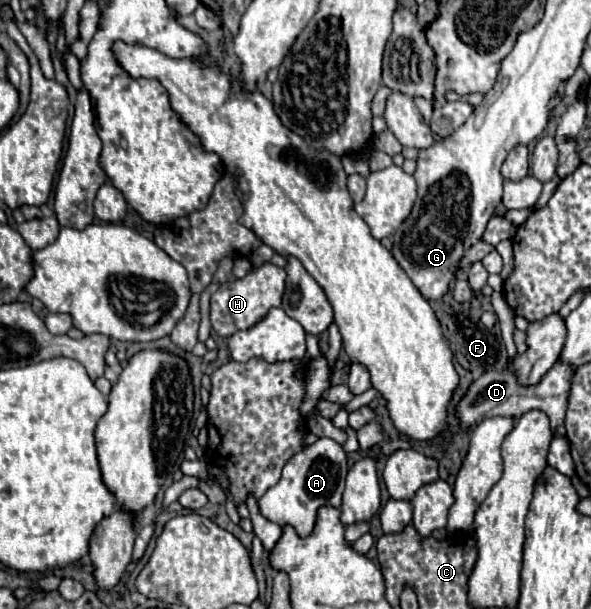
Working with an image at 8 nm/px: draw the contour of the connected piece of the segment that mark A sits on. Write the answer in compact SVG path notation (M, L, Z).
M321 438L315 444L307 446L305 450L297 452L283 468L281 480L271 486L263 498L259 498L259 510L261 514L279 524L279 526L293 526L301 538L307 538L313 534L313 526L317 522L317 510L321 506L341 506L341 494L345 488L345 476L347 476L347 456L335 440Z

